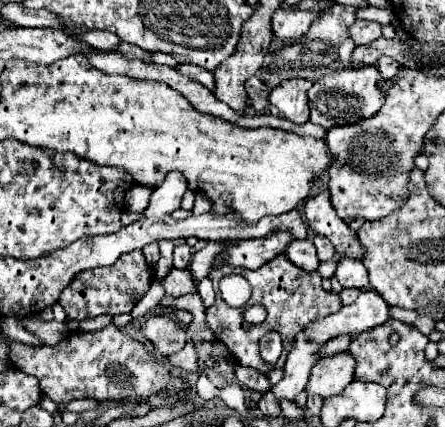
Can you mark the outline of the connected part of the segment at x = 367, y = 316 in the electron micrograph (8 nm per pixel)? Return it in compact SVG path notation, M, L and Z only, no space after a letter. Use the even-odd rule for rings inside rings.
M363 290L359 294L359 298L349 304L349 306L343 306L339 312L327 316L327 318L321 318L321 320L315 320L307 326L305 332L301 332L297 338L295 338L295 346L293 350L289 352L287 356L287 362L285 362L285 376L281 382L277 382L271 392L275 394L277 400L295 400L305 384L307 384L307 378L309 378L309 372L311 372L311 366L317 364L317 352L321 348L323 342L339 336L339 334L359 334L359 332L365 332L365 330L371 330L375 326L381 326L389 320L389 304L375 292L375 290Z

